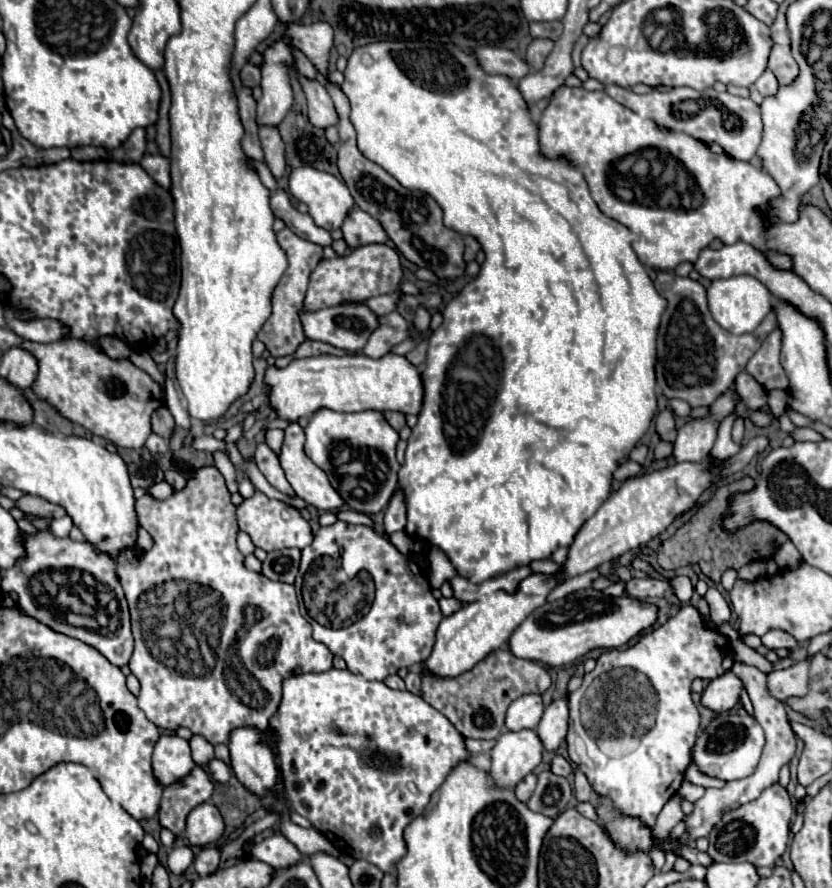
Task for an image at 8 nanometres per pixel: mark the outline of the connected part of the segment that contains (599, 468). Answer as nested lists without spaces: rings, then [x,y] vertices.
[[[379,41],[359,47],[351,53],[343,93],[351,101],[351,123],[357,131],[357,145],[361,153],[387,169],[403,187],[417,189],[431,195],[445,213],[445,225],[461,235],[473,235],[483,251],[485,263],[479,275],[463,287],[463,291],[443,309],[441,327],[429,337],[427,361],[423,367],[425,401],[419,421],[407,441],[405,463],[399,471],[399,487],[407,505],[405,533],[411,539],[423,539],[439,547],[457,575],[471,583],[483,583],[531,561],[551,559],[557,547],[569,547],[581,525],[603,505],[611,493],[613,471],[629,459],[631,449],[645,435],[655,411],[655,337],[657,327],[667,307],[667,301],[655,291],[645,267],[639,263],[631,241],[635,233],[609,219],[595,205],[589,187],[579,169],[563,159],[547,159],[539,151],[537,127],[531,121],[527,105],[515,85],[505,75],[487,75],[477,59],[455,47],[419,41],[413,49],[399,53],[399,43]]]

